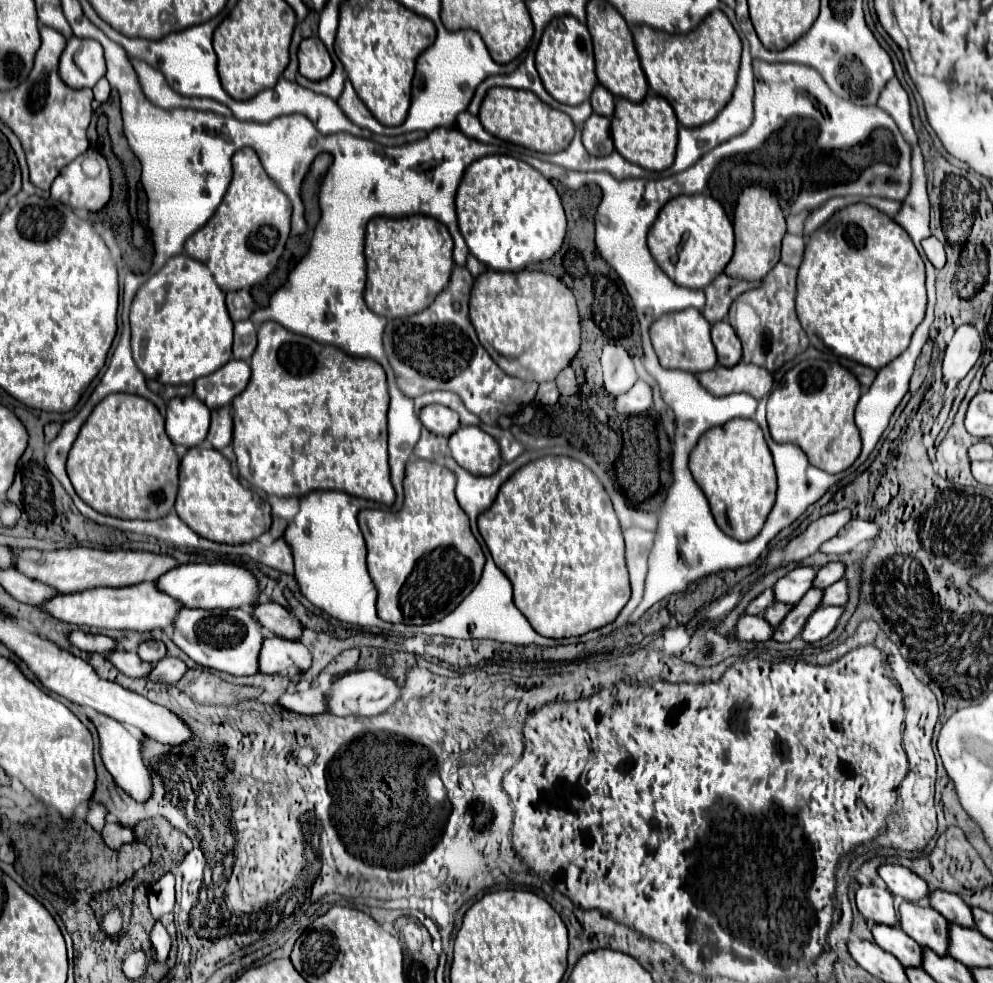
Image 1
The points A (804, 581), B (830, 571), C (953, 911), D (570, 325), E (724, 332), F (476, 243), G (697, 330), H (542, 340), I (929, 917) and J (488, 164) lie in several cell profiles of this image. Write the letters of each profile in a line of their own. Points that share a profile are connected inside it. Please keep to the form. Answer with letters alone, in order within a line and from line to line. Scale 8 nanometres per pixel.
A
B
C
D H
E
F J
G
I

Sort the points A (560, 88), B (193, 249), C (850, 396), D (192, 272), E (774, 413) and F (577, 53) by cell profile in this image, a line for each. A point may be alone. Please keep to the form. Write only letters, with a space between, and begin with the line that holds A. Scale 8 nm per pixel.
A F
B
C E
D

